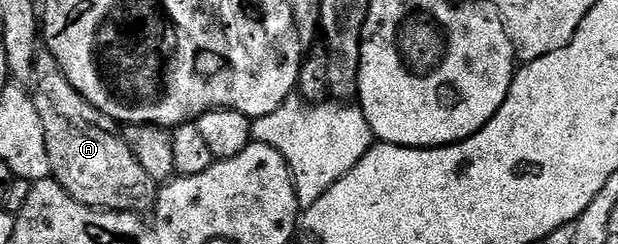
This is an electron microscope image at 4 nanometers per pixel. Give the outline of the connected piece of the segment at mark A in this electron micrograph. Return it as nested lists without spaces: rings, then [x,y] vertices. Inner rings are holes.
[[[47,51],[37,52],[36,60],[32,62],[32,76],[30,78],[30,92],[32,102],[38,111],[38,119],[42,119],[42,127],[46,135],[46,155],[50,155],[50,167],[52,168],[52,177],[66,190],[74,199],[78,199],[78,203],[82,203],[86,207],[94,207],[95,209],[115,209],[118,213],[139,213],[147,214],[147,209],[151,210],[156,203],[156,194],[158,192],[157,182],[152,180],[150,175],[146,175],[146,171],[142,167],[142,163],[138,163],[138,159],[134,159],[134,151],[130,151],[130,147],[125,143],[123,136],[117,132],[117,122],[107,117],[102,111],[98,111],[98,107],[94,107],[86,100],[76,88],[69,83],[66,75],[56,65],[54,55]]]

